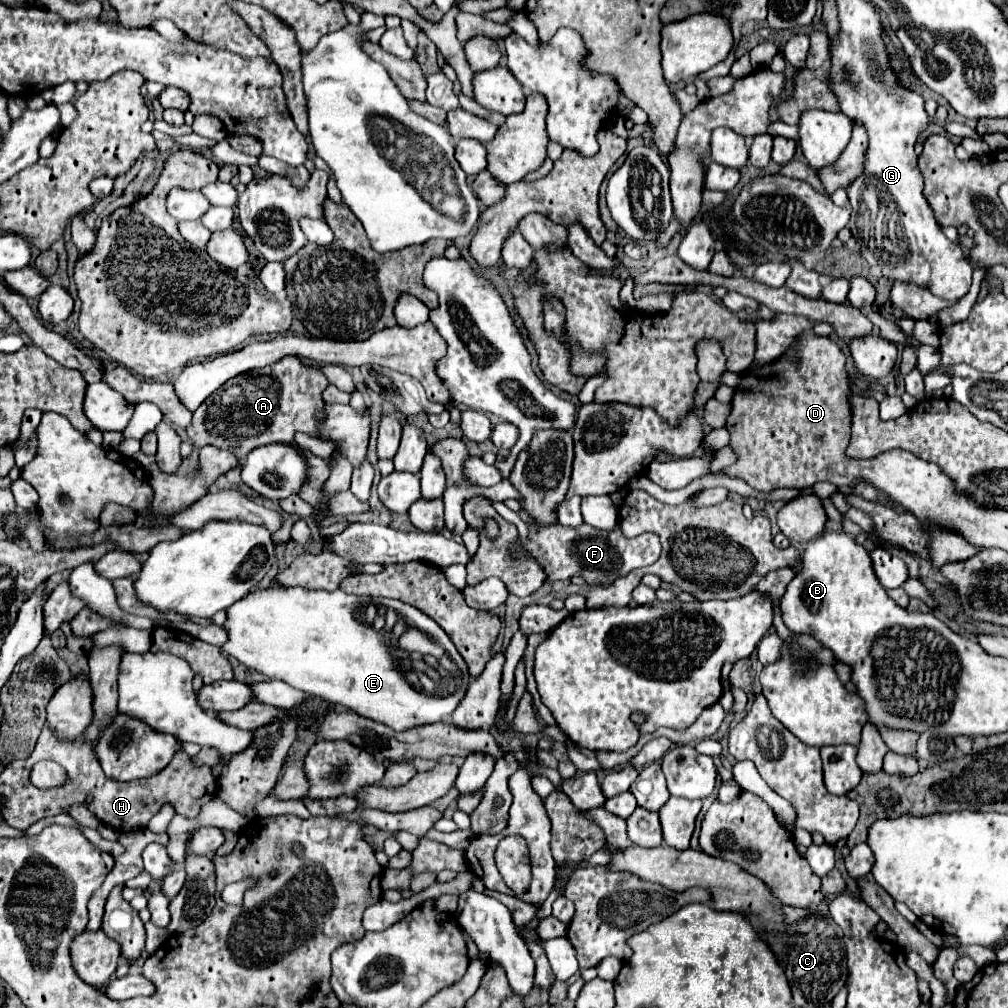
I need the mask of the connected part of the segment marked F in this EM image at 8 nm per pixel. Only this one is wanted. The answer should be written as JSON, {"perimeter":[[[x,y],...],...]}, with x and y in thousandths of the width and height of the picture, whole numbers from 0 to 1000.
{"perimeter":[[[517,506],[517,514],[525,522],[525,536],[517,540],[539,562],[545,575],[563,575],[566,571],[578,571],[582,579],[602,581],[612,573],[620,571],[624,565],[648,560],[656,550],[654,534],[652,530],[646,530],[646,528],[640,528],[630,534],[620,534],[614,524],[608,528],[600,528],[582,520],[574,524],[553,520],[553,522],[541,522],[531,528],[527,524],[525,512],[519,506]]]}

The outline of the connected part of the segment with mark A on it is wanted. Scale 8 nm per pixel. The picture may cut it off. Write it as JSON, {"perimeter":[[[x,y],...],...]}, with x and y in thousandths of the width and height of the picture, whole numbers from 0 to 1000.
{"perimeter":[[[283,353],[269,363],[247,367],[223,379],[219,387],[211,389],[191,409],[191,421],[186,425],[186,431],[195,444],[209,440],[233,448],[237,456],[243,456],[255,442],[291,438],[293,427],[314,433],[313,419],[318,413],[318,389],[324,381],[324,375],[316,367],[303,365],[295,353]]]}

